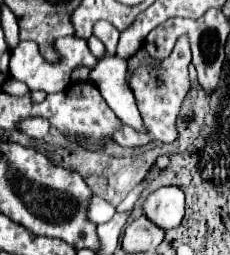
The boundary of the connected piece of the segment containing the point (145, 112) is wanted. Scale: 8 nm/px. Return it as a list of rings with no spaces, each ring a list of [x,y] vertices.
[[[182,35],[176,41],[176,47],[172,53],[160,61],[158,67],[154,65],[138,65],[132,75],[130,75],[130,87],[138,99],[138,111],[142,115],[144,127],[148,133],[140,133],[132,129],[130,125],[122,125],[114,135],[112,141],[118,143],[120,147],[142,147],[148,143],[172,143],[178,137],[176,129],[176,117],[180,115],[180,105],[190,89],[190,79],[188,79],[188,65],[190,65],[190,43],[188,37]]]

